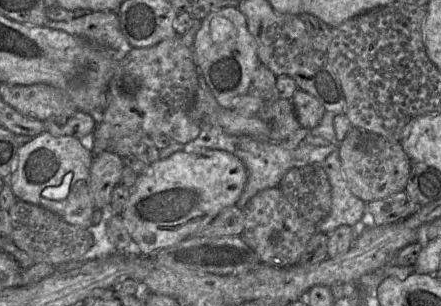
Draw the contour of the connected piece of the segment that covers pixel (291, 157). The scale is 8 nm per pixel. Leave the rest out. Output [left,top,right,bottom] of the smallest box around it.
[159,111,340,210]

